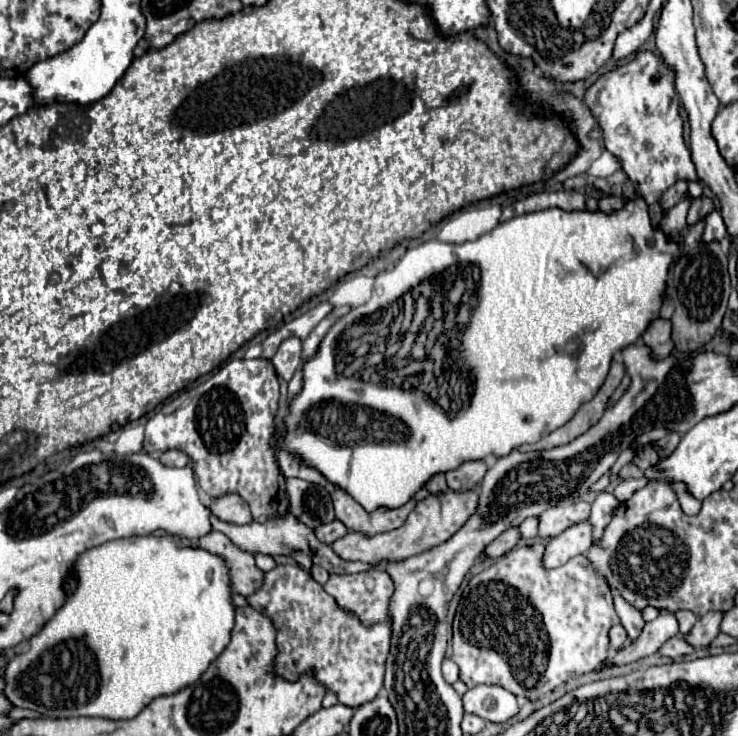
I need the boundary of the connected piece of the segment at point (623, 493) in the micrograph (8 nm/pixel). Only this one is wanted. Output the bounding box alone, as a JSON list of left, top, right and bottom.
[615,478,651,502]

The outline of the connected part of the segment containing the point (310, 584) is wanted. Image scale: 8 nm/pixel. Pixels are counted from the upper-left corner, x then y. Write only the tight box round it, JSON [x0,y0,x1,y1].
[247,564,389,708]

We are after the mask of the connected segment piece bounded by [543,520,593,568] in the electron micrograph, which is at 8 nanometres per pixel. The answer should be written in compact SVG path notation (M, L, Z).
M589 520L569 526L559 536L551 538L545 548L545 568L555 568L565 564L569 558L579 556L593 544L593 526Z

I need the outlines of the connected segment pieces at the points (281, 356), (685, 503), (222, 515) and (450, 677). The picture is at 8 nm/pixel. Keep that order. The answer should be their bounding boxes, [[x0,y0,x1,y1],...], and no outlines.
[[273,338,303,382],[671,484,702,516],[209,494,253,524],[443,658,459,684]]

